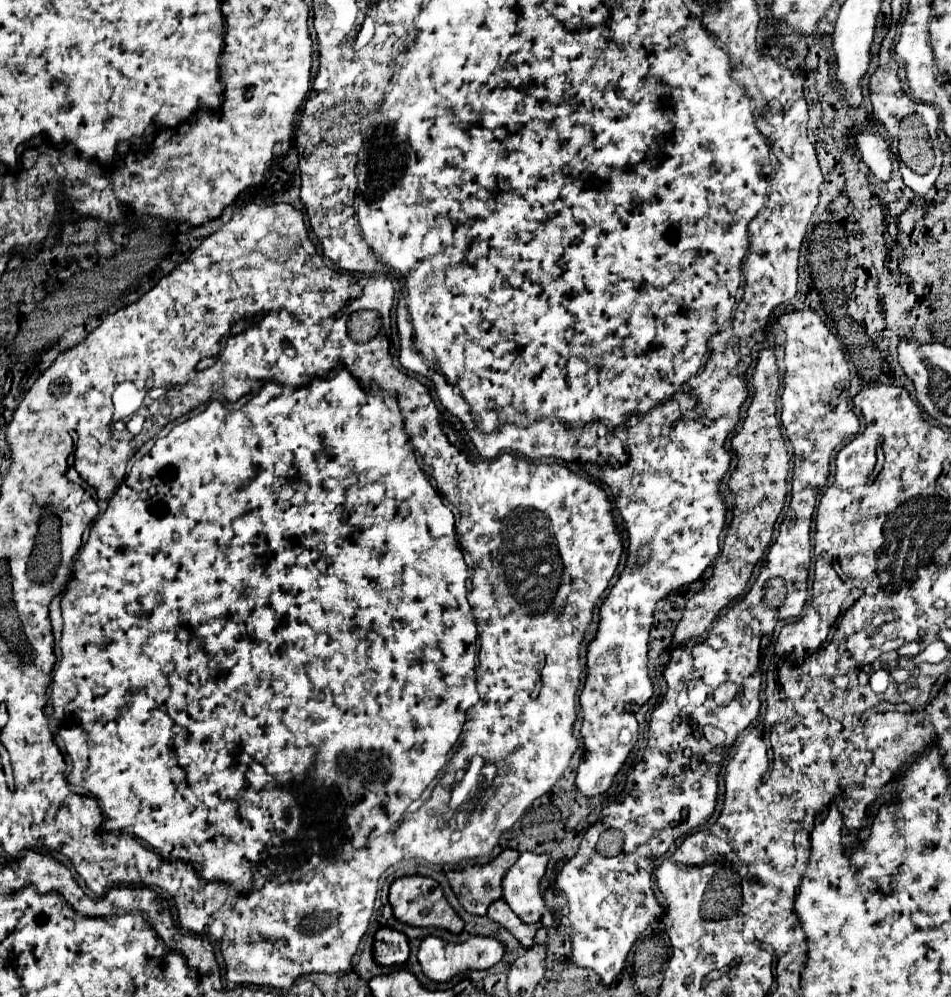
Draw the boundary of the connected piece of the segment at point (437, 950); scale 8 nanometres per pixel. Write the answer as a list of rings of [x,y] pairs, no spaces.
[[[475,935],[475,937],[469,937],[467,941],[463,943],[447,943],[439,937],[425,937],[421,941],[421,947],[419,947],[419,963],[421,963],[421,969],[423,973],[433,979],[433,981],[449,981],[453,975],[457,975],[459,971],[467,971],[467,969],[489,969],[493,967],[495,963],[501,961],[505,953],[505,945],[501,941],[497,941],[495,937],[483,937],[483,935]]]

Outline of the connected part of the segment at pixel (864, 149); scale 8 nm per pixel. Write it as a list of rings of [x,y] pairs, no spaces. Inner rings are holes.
[[[857,133],[855,135],[857,147],[863,155],[863,161],[867,163],[867,167],[871,169],[871,173],[883,181],[889,179],[891,175],[891,151],[887,141],[881,135],[875,133]]]

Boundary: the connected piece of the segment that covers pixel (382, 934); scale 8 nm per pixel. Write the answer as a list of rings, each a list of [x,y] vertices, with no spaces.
[[[383,927],[375,933],[373,951],[379,965],[399,965],[405,963],[409,957],[409,941],[401,931]]]

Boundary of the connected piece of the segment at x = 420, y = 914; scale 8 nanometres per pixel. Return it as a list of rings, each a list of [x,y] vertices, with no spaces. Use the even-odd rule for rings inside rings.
[[[409,875],[409,877],[395,879],[393,885],[391,885],[391,891],[389,891],[389,903],[393,907],[395,917],[399,921],[407,923],[407,925],[413,925],[413,927],[443,927],[443,929],[449,929],[451,933],[461,933],[461,929],[463,929],[461,917],[453,911],[449,901],[445,899],[441,885],[431,877]]]

